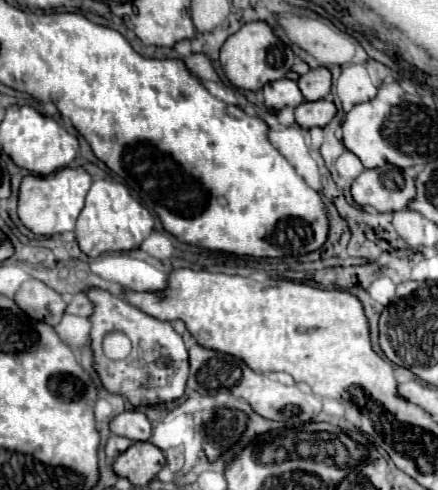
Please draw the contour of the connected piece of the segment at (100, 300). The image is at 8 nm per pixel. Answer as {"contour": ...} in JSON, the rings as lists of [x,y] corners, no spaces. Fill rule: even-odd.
{"contour":[[[99,287],[85,289],[85,295],[93,303],[93,315],[89,317],[91,349],[95,359],[95,371],[103,387],[113,395],[125,397],[133,407],[153,407],[181,399],[185,395],[185,383],[189,377],[189,361],[183,339],[179,333],[175,333],[171,323],[159,321],[129,305],[125,299]],[[113,331],[125,333],[133,343],[133,351],[125,361],[109,361],[107,357],[103,357],[103,337]]]}

